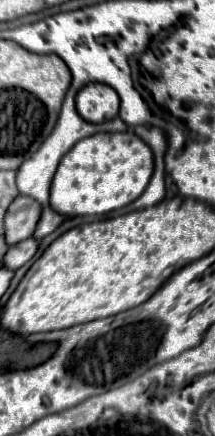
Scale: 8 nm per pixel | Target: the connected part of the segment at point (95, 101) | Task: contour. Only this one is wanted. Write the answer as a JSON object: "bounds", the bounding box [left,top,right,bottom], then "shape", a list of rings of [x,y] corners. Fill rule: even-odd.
{"bounds":[75,83,119,123],"shape":[[[87,83],[79,89],[75,97],[77,113],[91,123],[101,123],[117,117],[119,113],[119,97],[115,89],[103,83]]]}

